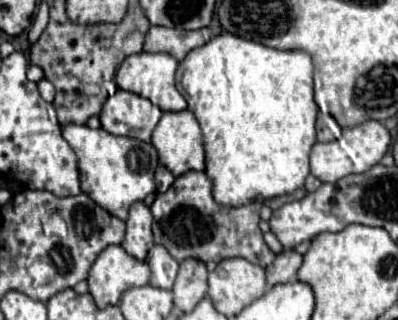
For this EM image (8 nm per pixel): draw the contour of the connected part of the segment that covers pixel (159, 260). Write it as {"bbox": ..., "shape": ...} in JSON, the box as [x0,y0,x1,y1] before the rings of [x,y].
{"bbox":[145,246,177,290],"shape":[[[153,246],[147,254],[145,260],[151,268],[151,286],[161,286],[165,290],[171,290],[175,284],[175,276],[177,276],[177,260],[171,258],[171,254],[163,248],[163,246]]]}

